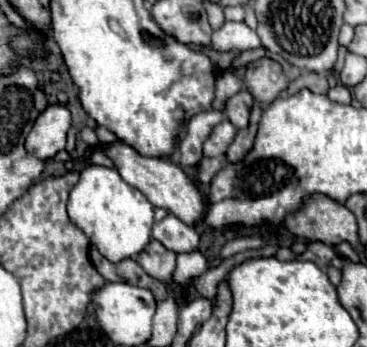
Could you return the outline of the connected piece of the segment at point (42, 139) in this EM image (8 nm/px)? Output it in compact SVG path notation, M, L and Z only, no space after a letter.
M62 104L48 106L38 118L26 138L26 148L40 160L54 158L66 146L66 132L70 128L70 112Z

